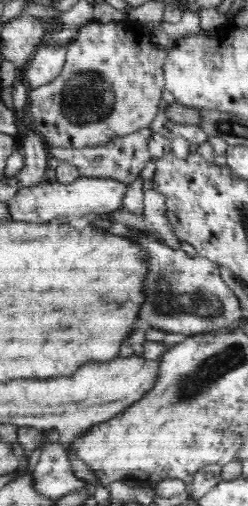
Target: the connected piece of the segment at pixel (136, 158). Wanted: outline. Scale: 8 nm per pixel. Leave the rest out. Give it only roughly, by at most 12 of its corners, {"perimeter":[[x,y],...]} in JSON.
{"perimeter":[[151,128],[83,148],[48,146],[78,175],[131,185],[152,159]]}

